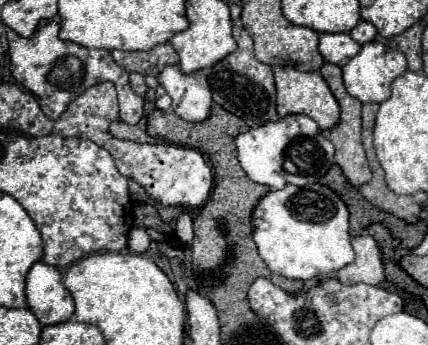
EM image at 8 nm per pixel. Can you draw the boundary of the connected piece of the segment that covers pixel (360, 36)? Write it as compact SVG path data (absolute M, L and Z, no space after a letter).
M360 20L358 26L350 32L350 36L352 36L358 44L366 44L366 42L372 42L372 40L376 38L376 28L374 28L370 22Z

